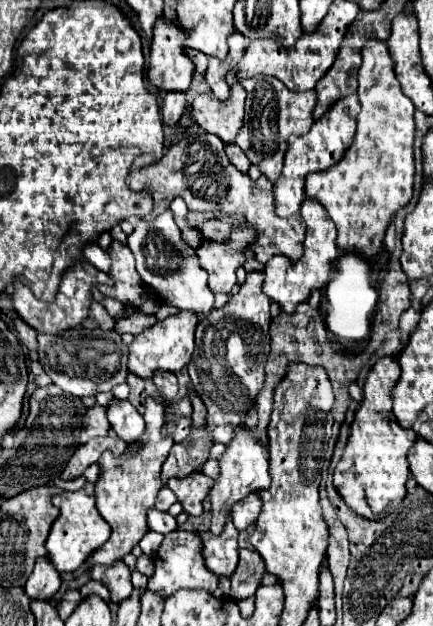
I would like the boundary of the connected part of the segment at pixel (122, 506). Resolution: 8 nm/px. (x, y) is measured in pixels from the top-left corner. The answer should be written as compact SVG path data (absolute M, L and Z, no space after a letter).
M148 398L144 420L146 420L146 432L142 436L144 446L134 458L122 458L122 456L114 458L110 452L104 452L100 458L100 478L96 482L96 504L98 504L98 512L102 514L102 518L110 524L112 536L102 548L98 548L88 558L86 564L80 566L78 572L64 574L64 580L74 580L80 574L90 572L94 568L94 564L112 566L114 562L118 562L126 554L130 554L132 548L144 538L144 534L150 532L146 514L148 514L148 510L152 510L156 506L156 496L158 496L160 488L164 486L160 480L160 468L162 468L164 460L168 458L168 452L174 442L170 440L168 432L164 430L164 406L162 404Z

